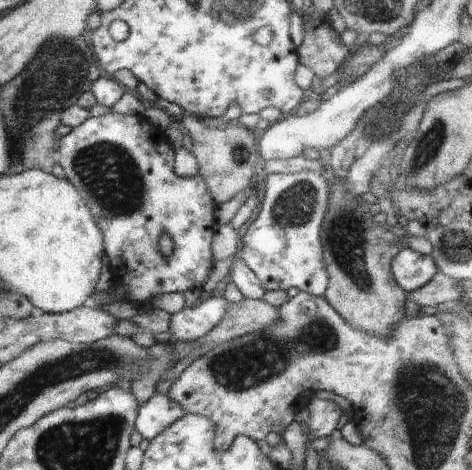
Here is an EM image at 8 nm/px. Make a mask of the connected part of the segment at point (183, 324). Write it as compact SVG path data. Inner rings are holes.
M216 296L197 302L193 308L179 310L172 315L169 334L180 342L200 340L224 318L229 303L225 297Z

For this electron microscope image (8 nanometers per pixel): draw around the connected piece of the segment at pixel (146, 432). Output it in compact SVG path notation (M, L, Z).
M155 394L140 407L136 430L149 441L160 436L166 428L186 416L182 406L166 395Z

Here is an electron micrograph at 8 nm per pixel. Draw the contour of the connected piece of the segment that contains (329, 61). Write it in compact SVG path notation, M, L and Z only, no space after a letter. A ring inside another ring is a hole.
M313 11L309 13L308 23L304 26L303 42L298 46L298 56L300 57L300 64L304 64L314 72L314 74L324 80L330 74L334 74L336 70L344 63L344 58L348 54L346 46L340 38L340 34L330 26L330 17L325 14L315 14Z

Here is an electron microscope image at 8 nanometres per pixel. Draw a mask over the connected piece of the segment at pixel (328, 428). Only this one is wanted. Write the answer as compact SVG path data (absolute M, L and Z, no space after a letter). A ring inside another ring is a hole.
M316 398L310 399L307 406L310 411L307 434L314 439L329 438L337 428L338 419L343 414L338 404L332 400Z

